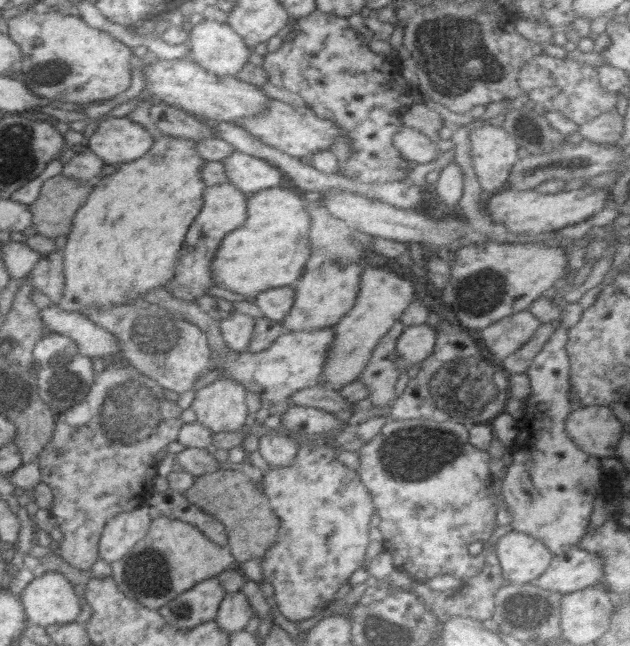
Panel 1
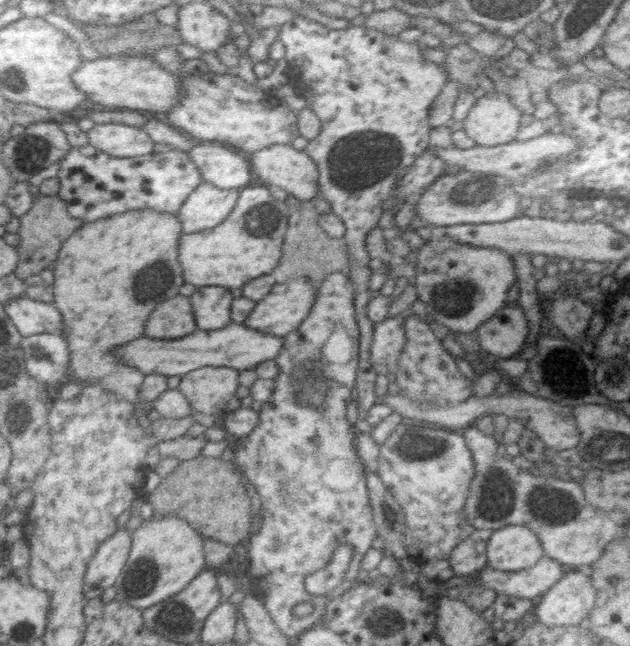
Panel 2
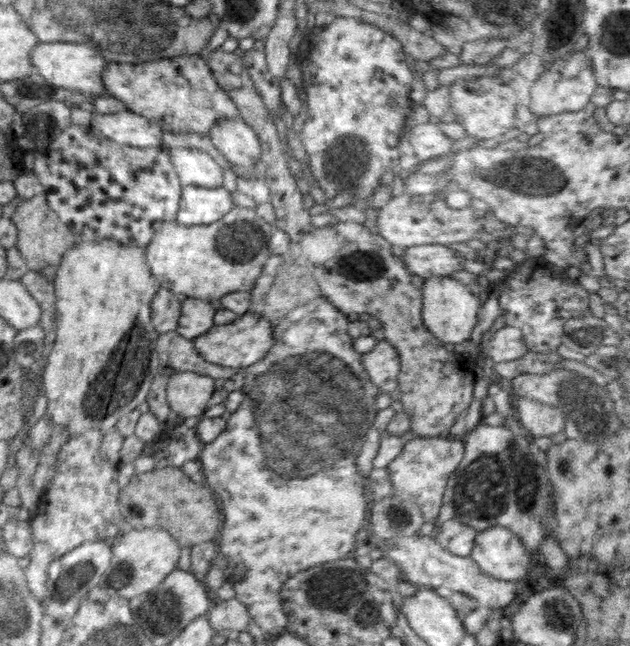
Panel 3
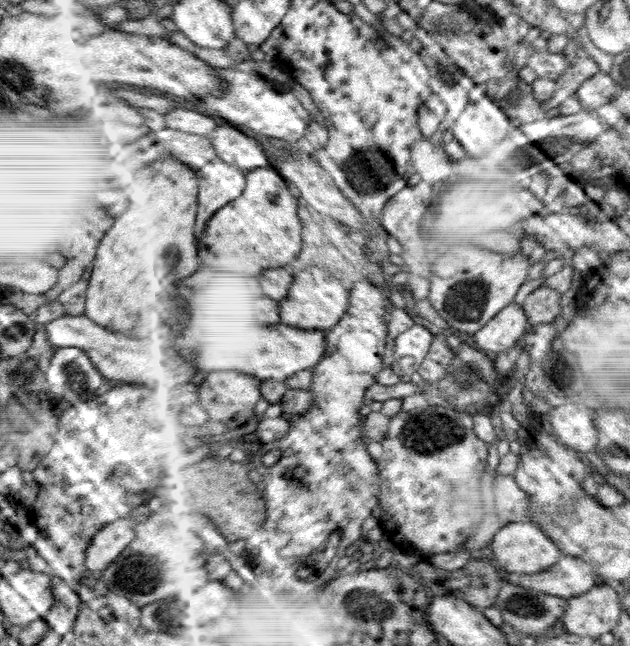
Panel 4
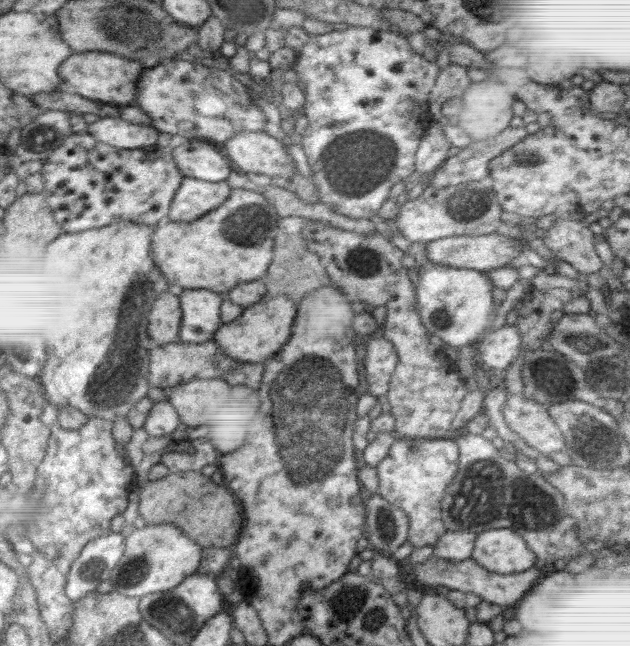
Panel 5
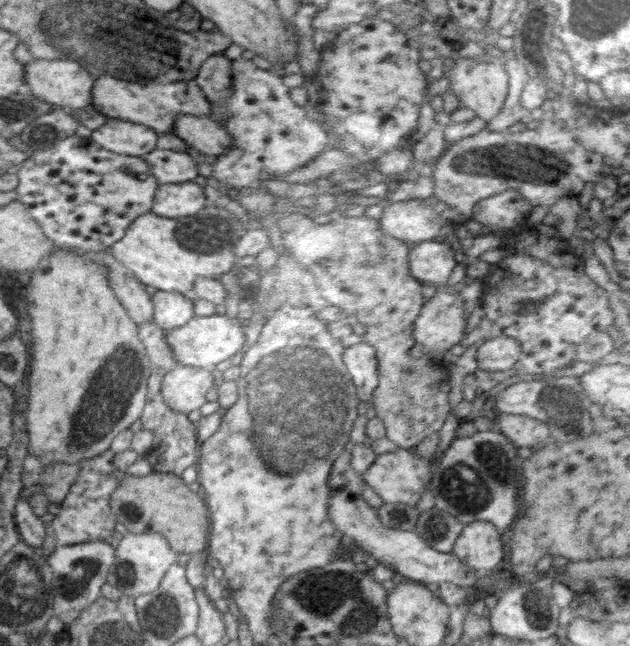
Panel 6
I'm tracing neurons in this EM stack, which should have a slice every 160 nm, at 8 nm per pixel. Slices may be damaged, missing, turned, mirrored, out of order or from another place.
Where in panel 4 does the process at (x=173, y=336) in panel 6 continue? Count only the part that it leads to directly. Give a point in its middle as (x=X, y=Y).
(x=319, y=297)

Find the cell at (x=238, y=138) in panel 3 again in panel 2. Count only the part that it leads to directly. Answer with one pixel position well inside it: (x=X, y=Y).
(x=282, y=166)

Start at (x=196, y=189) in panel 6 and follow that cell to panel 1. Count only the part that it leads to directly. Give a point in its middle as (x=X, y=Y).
(x=225, y=209)

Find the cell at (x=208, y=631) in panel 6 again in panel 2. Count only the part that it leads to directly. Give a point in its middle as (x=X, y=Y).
(x=262, y=630)

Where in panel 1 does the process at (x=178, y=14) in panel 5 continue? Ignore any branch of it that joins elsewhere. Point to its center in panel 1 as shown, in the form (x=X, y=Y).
(x=216, y=46)

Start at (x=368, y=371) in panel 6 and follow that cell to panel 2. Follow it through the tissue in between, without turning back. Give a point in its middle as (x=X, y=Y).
(x=389, y=337)

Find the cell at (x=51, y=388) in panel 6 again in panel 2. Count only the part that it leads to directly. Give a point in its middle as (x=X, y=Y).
(x=112, y=275)

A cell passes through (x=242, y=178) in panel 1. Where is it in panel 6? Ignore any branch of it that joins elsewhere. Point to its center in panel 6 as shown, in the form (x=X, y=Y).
(x=169, y=166)

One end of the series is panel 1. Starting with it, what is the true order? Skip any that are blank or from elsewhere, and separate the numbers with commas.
1, 4, 2, 5, 3, 6

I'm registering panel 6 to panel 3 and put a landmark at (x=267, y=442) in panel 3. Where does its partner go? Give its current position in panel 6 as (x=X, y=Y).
(x=266, y=440)

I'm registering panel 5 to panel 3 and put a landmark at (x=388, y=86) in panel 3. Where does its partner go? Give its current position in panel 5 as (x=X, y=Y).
(x=402, y=91)

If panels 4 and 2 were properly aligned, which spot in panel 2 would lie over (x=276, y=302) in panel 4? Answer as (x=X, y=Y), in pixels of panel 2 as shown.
(x=266, y=307)

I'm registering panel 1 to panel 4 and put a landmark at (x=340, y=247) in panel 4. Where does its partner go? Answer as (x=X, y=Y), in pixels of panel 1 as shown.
(x=337, y=244)

